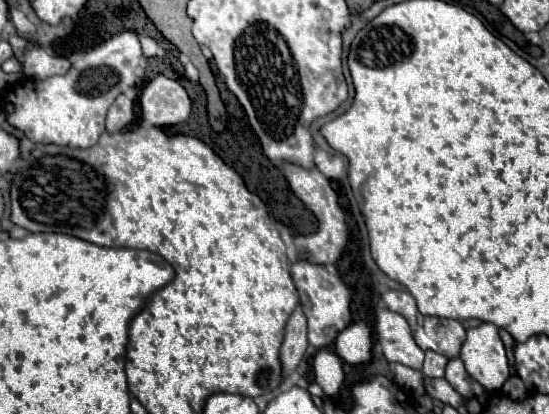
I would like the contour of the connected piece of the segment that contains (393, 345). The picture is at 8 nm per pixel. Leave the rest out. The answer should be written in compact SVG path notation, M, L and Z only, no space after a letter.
M376 309L376 339L388 363L422 369L424 351L416 345L406 319L390 309Z

